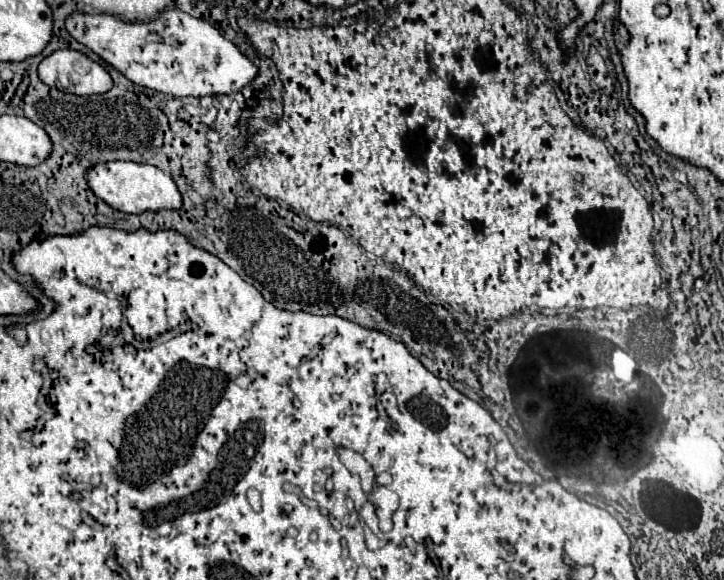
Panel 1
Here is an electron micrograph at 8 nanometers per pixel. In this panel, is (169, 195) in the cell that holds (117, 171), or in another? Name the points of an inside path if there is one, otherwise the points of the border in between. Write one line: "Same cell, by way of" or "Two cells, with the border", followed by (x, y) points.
Same cell, by way of (141, 170)

